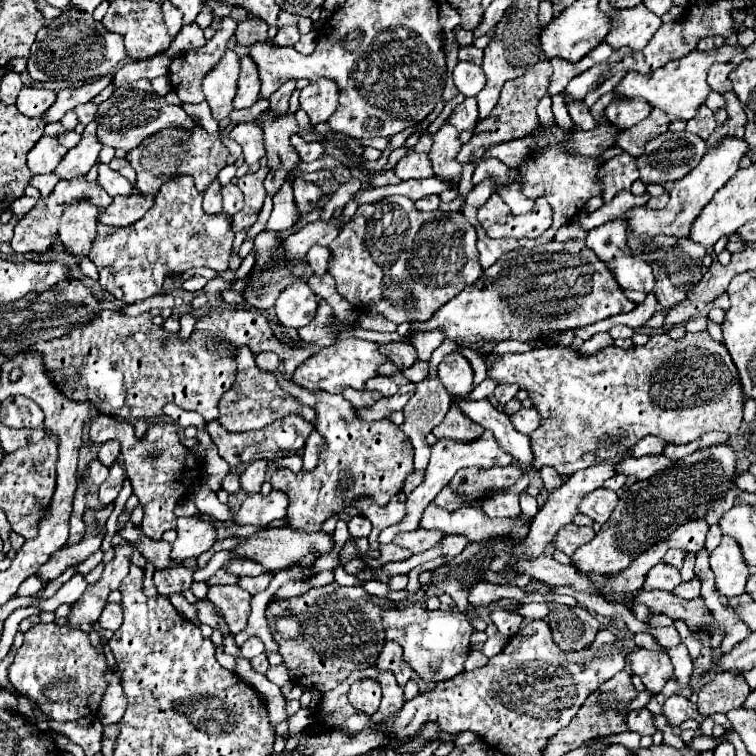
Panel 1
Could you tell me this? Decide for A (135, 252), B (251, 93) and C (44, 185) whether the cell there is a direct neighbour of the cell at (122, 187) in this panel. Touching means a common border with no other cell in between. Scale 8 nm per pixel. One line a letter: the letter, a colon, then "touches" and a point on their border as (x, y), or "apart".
A: apart
B: apart
C: apart

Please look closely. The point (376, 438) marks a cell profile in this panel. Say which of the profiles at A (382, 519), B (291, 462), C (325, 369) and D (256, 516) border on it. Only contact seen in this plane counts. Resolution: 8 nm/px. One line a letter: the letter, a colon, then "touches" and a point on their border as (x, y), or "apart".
A: touches (374, 499)
B: touches (289, 469)
C: touches (327, 392)
D: touches (287, 496)

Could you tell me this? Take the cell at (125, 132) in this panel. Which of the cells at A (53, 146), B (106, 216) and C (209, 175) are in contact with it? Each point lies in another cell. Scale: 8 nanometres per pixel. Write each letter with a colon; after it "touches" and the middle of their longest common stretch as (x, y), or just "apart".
A: apart
B: apart
C: touches (163, 129)

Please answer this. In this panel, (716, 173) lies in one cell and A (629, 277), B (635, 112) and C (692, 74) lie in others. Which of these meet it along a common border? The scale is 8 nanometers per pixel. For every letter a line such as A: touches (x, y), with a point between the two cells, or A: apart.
A: touches (624, 223)
B: apart
C: apart

